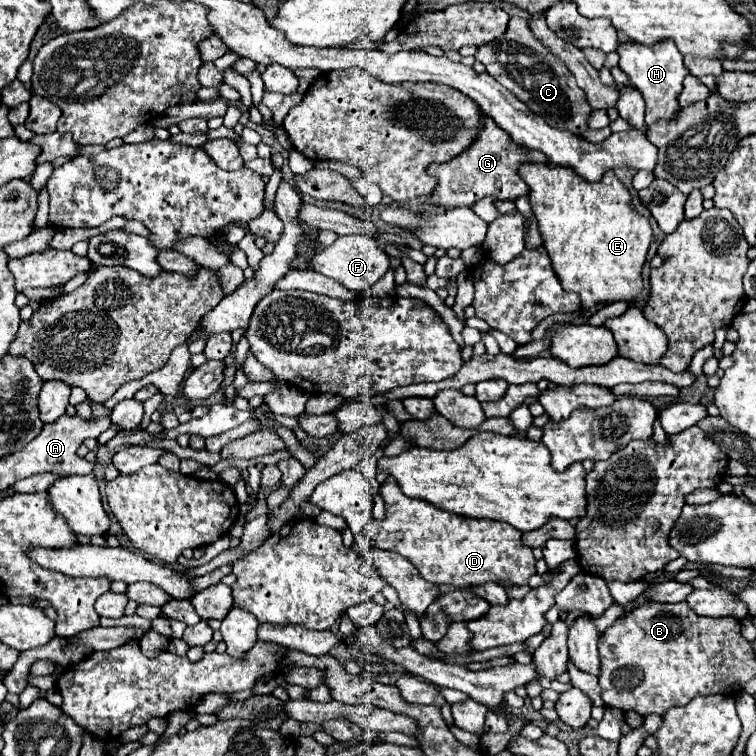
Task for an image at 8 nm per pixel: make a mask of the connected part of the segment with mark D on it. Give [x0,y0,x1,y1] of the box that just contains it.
[368,478,536,588]

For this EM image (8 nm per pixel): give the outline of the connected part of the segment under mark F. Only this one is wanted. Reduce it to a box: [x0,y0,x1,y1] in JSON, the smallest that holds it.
[312,234,390,292]

